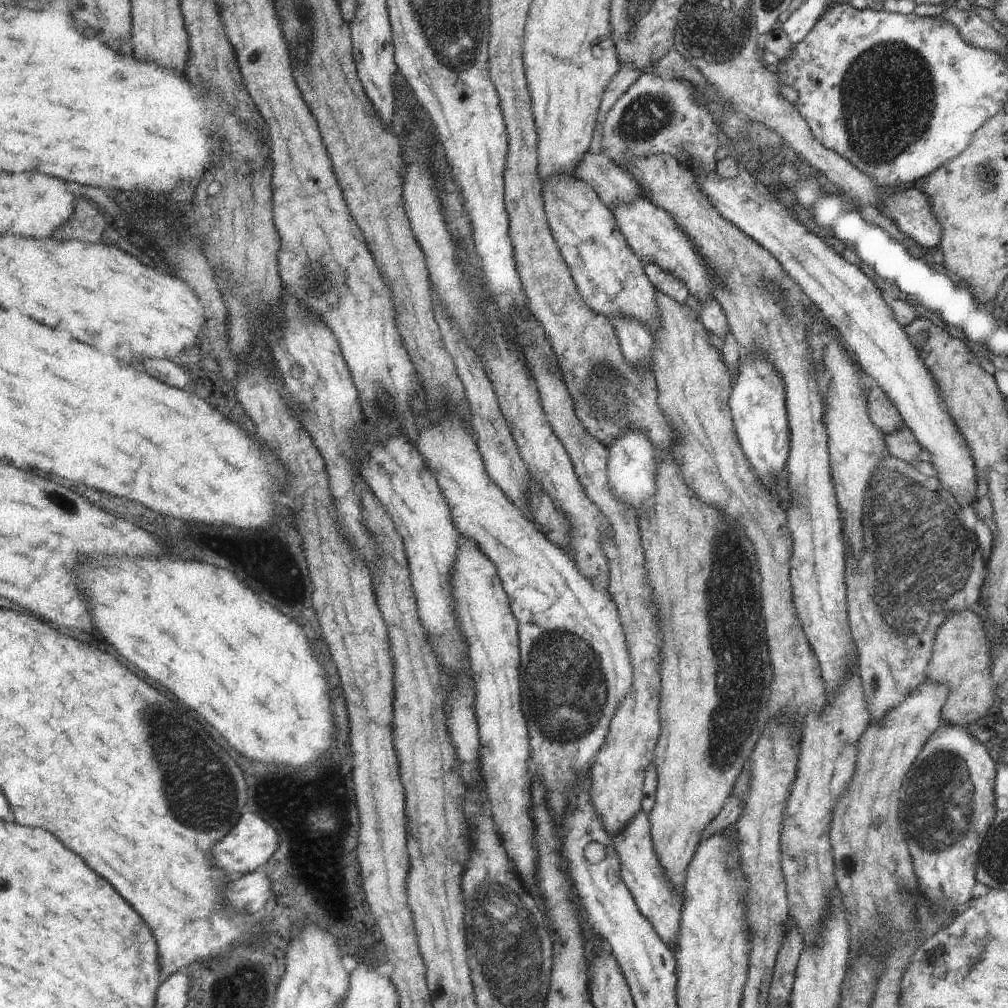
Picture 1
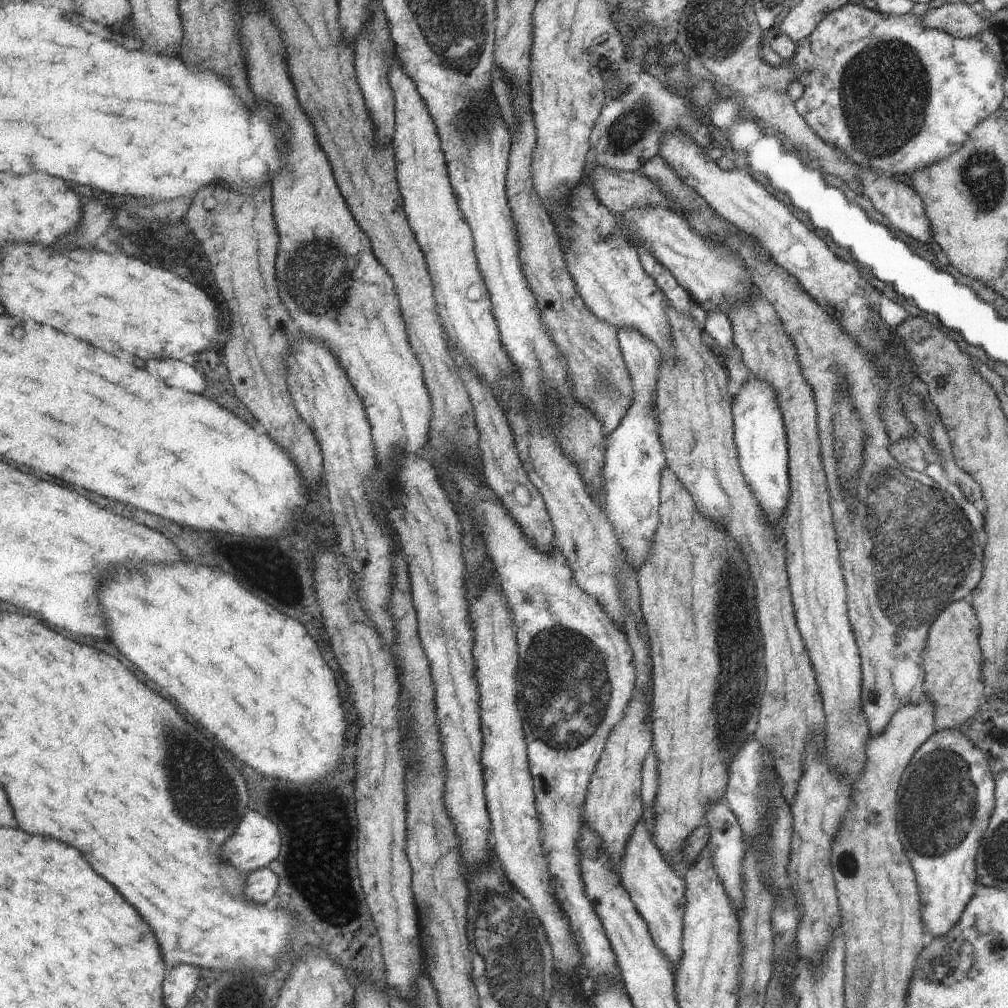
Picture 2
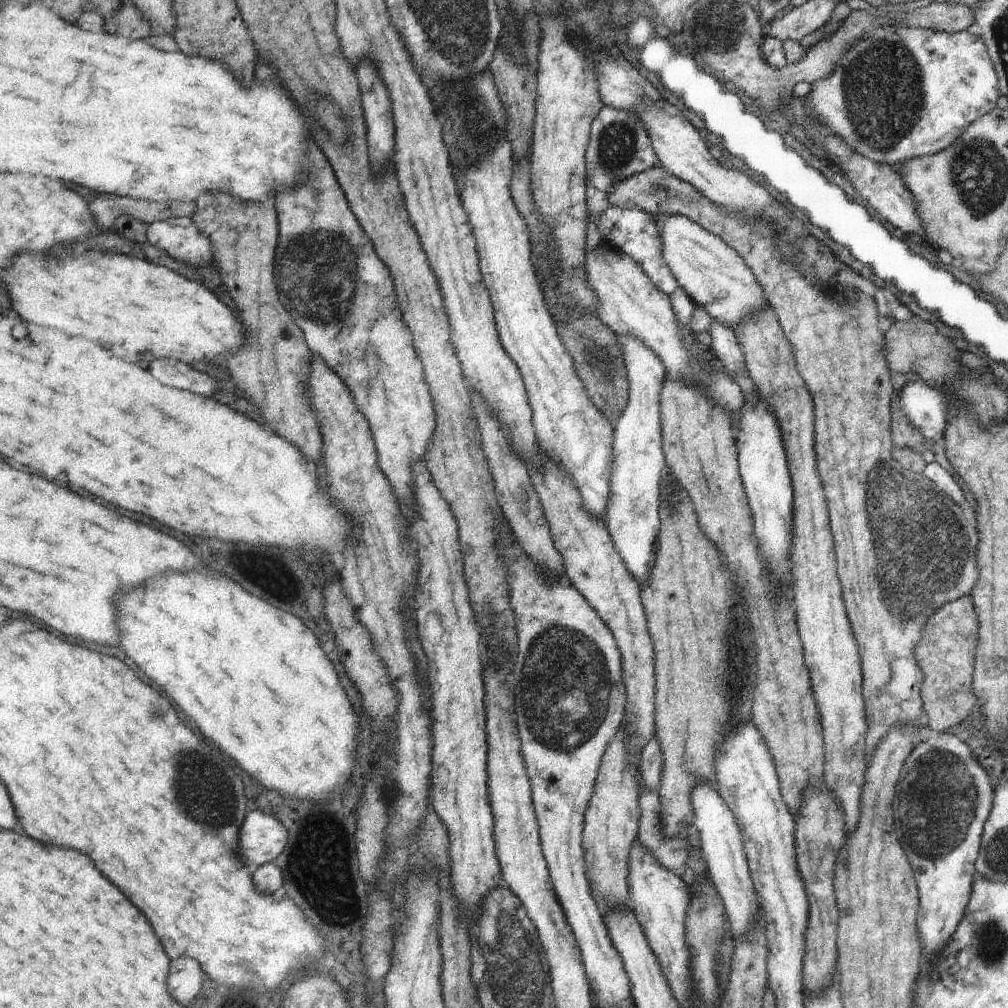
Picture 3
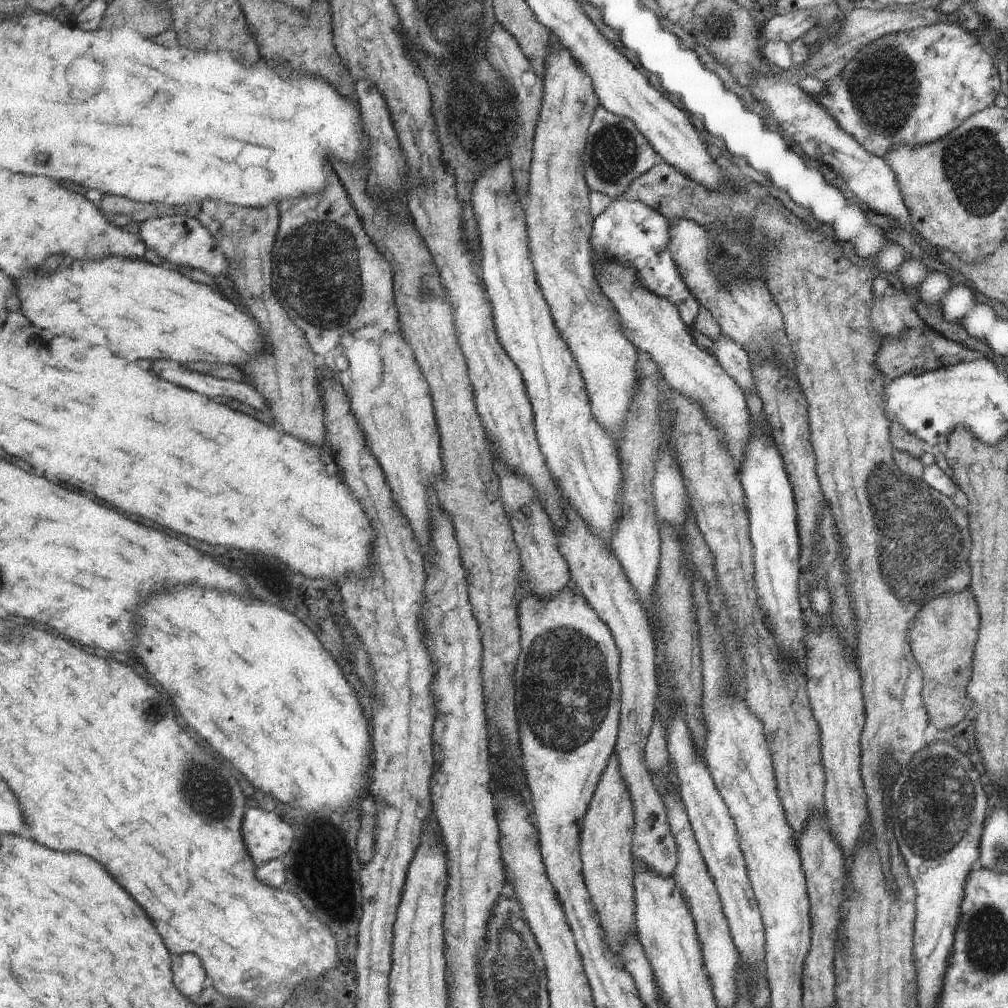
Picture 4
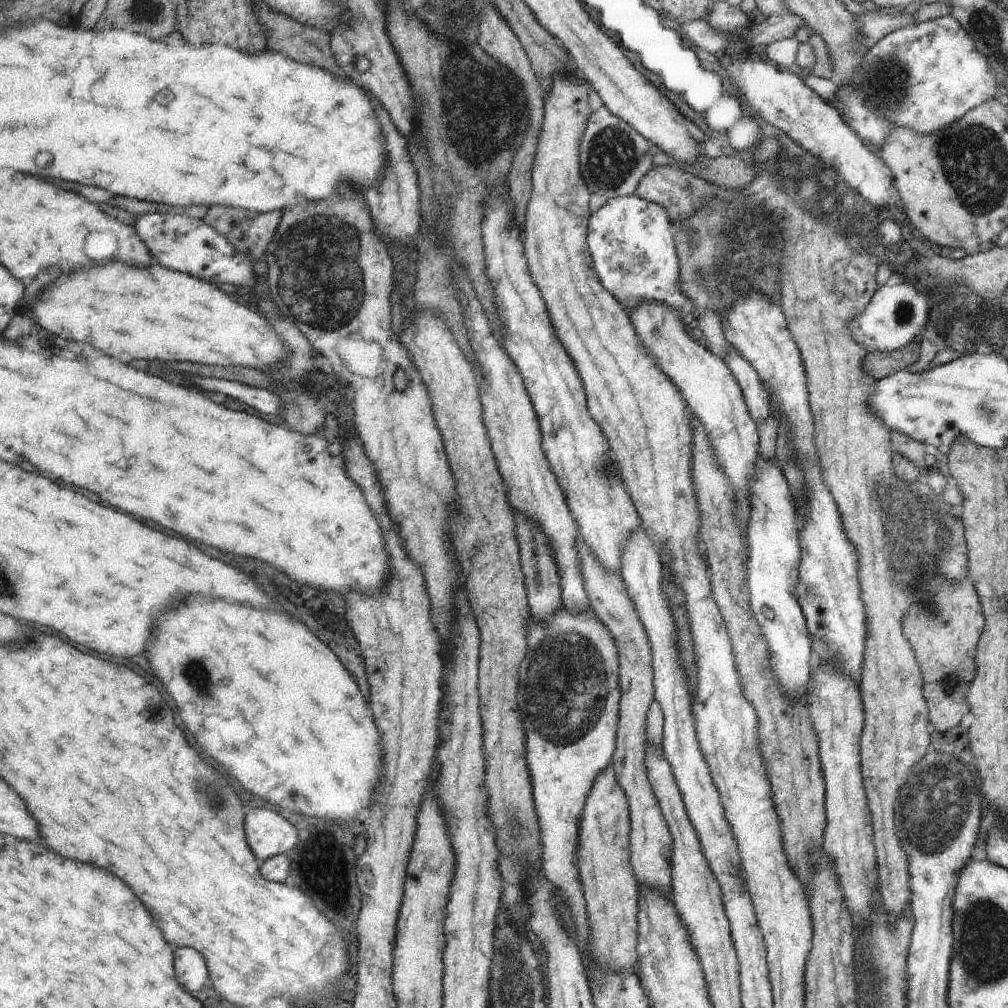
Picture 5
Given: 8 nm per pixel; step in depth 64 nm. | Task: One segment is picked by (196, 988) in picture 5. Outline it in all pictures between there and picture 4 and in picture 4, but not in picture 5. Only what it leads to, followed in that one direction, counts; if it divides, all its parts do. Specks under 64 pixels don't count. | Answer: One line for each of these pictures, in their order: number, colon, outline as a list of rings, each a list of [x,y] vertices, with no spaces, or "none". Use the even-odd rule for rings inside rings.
4: [[[181,954],[181,956],[173,956],[173,968],[175,968],[175,984],[181,988],[181,992],[185,996],[193,996],[193,994],[201,994],[205,988],[207,980],[207,972],[205,972],[205,964],[201,964],[203,960],[197,954]]]

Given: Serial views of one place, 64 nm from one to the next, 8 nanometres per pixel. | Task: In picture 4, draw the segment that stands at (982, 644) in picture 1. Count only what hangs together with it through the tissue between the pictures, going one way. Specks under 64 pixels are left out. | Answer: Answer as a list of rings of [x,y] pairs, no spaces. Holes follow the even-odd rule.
[[[967,586],[955,594],[947,592],[927,598],[925,604],[919,606],[915,620],[907,630],[911,654],[923,672],[923,704],[927,708],[929,724],[933,724],[937,730],[953,728],[971,708],[967,684],[973,674],[973,652],[979,634],[979,622],[981,616],[977,602],[971,588]]]

